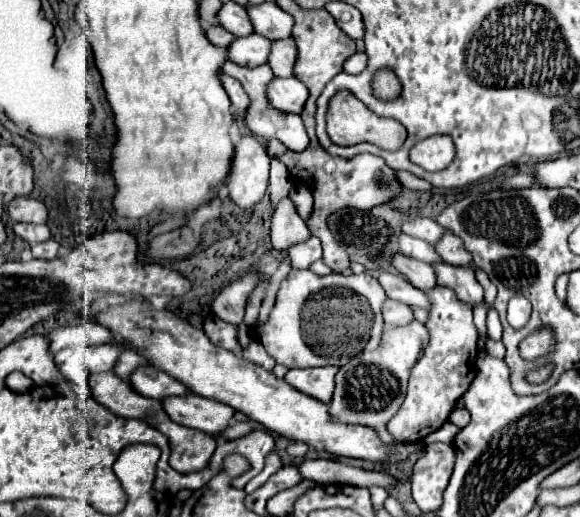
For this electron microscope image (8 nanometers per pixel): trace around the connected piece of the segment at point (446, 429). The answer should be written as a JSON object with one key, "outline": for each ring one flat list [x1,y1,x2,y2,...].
{"outline":[[446,421,444,425,437,431,429,434,424,442,428,445,434,442,452,443,456,434,460,432,460,429,452,424,450,421]]}

